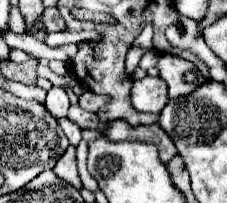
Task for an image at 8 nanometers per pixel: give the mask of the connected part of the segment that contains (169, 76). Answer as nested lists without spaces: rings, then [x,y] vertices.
[[[161,56],[157,62],[157,68],[159,68],[159,76],[169,86],[169,98],[173,100],[195,92],[203,82],[207,82],[201,70],[185,58]]]

